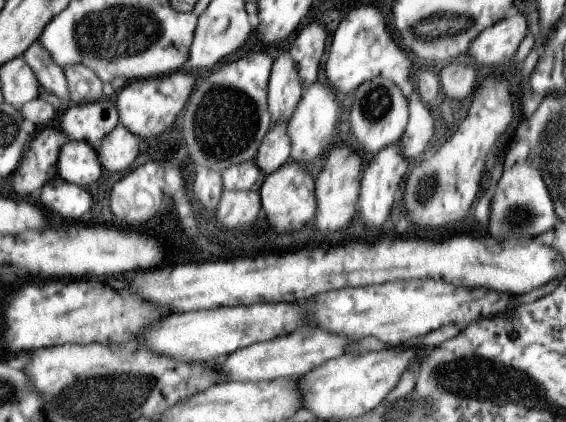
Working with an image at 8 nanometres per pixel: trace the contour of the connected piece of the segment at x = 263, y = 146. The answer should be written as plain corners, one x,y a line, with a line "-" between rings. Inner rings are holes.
277,122
272,124
265,132
265,136
259,144
253,162
263,172
263,176
269,176
279,166
283,166
289,159
289,138
286,132
286,124

